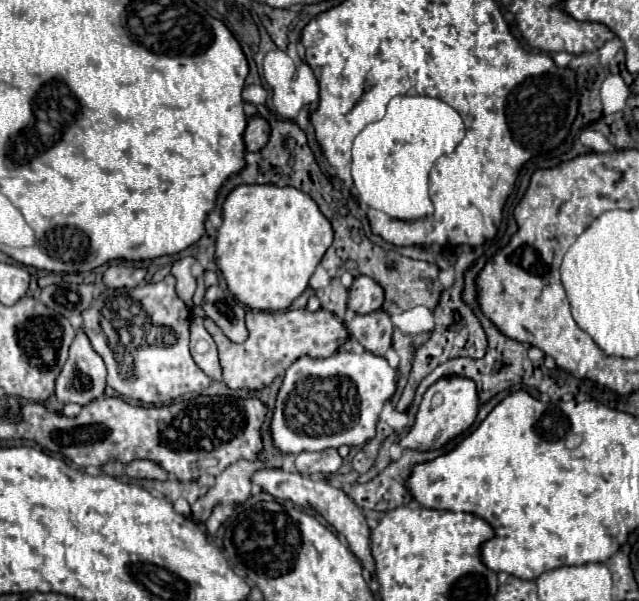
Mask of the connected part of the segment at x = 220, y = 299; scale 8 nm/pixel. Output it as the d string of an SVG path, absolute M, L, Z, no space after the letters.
M212 285L204 297L206 315L224 331L224 335L234 343L244 343L248 339L248 329L244 323L244 307L234 299L232 293L222 291L218 285Z

